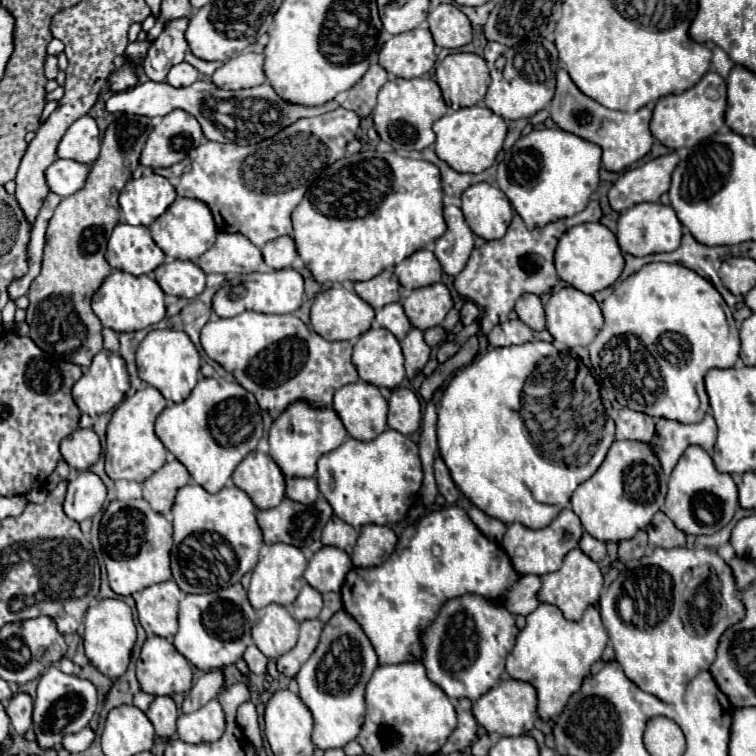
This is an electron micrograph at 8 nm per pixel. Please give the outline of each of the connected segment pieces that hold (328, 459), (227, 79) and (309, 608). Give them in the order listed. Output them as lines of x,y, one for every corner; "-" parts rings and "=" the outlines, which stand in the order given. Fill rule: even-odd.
384,430
380,436
376,436
370,442
360,442
354,438
348,438
342,446
336,450
324,454
318,460
318,472
316,472
318,488
322,496
332,506
334,514
338,518
344,518
344,522
352,522
352,526
364,526
364,524
394,524
402,522
408,508
412,506
412,498
418,494
422,484
422,466
418,458
418,444
412,442
408,436
396,432
396,430
=
248,48
236,56
232,56
224,66
212,74
212,82
224,90
242,90
264,84
266,76
262,70
264,56
256,52
248,52
=
304,586
298,594
298,598
294,600
292,608
290,608
290,614
294,620
298,622
304,622
304,620
312,620
312,618
318,618
322,610
322,594
318,590
312,590
312,586

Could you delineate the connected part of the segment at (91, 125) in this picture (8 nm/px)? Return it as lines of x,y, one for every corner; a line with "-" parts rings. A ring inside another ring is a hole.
90,116
78,118
62,136
58,144
58,158
76,160
80,164
94,164
100,156
100,132

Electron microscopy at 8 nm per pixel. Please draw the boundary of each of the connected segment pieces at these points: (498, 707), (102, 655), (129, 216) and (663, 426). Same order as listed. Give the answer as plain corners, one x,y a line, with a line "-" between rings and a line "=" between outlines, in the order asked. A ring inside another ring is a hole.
504,678
496,688
488,690
484,696
478,698
478,702
474,702
474,718
490,734
500,736
526,734
528,730
534,728
536,720
536,690
526,682
=
98,600
92,604
84,616
84,652
88,660
108,678
118,678
126,672
130,654
136,642
136,626
132,618
132,610
122,600
=
158,174
132,178
120,192
120,208
126,224
150,226
176,200
174,186
=
706,414
698,424
680,424
674,420
658,418
656,422
656,436
652,438
650,446
658,456
664,474
670,476
676,462
684,454
684,450
692,444
702,446
706,452
714,448
716,442
716,424
712,414

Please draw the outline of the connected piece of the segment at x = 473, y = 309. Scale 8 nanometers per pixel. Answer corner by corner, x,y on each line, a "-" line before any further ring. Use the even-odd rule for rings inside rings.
466,302
466,304
462,306
460,314
462,314
462,324
464,324
464,326
470,326
472,322
476,322
476,320
478,320
480,310
478,310
478,306
476,306
474,302

